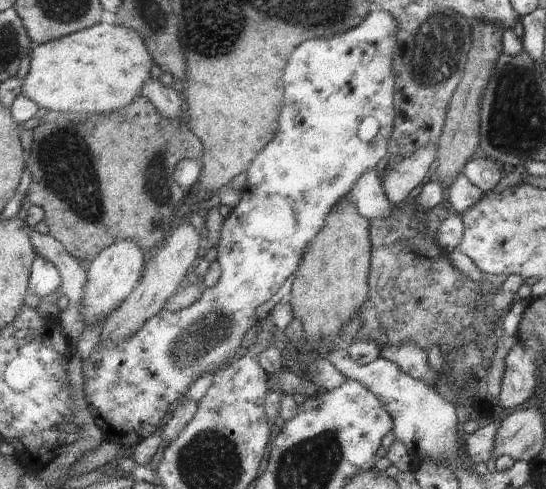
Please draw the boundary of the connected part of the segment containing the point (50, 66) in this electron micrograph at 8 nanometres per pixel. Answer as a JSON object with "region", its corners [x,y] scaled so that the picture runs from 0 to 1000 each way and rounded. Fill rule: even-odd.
{"region":[[[179,47],[136,70],[86,86],[64,90],[51,151],[44,157],[42,190],[90,227],[156,229],[190,233],[222,227],[262,196],[266,172],[277,162],[275,143],[286,131],[262,76],[245,59],[216,51]]]}

